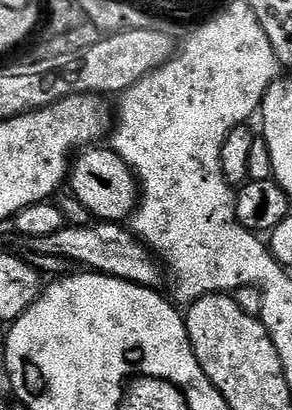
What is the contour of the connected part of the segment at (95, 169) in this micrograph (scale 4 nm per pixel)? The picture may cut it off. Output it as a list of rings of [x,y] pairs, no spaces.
[[[94,144],[88,148],[82,149],[80,153],[74,157],[71,163],[71,169],[67,175],[67,186],[72,197],[79,200],[79,204],[83,204],[83,208],[87,208],[87,212],[91,212],[94,219],[103,222],[120,222],[124,223],[126,219],[132,215],[139,197],[139,187],[137,179],[133,177],[133,169],[118,156],[112,148],[106,148],[104,145]]]

